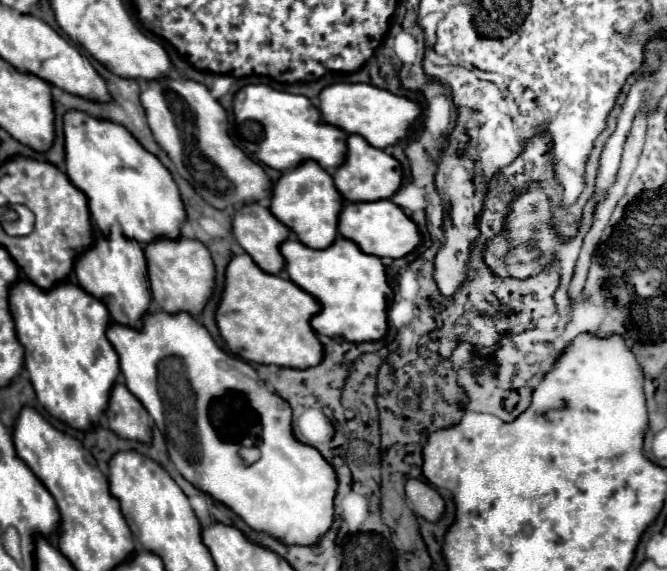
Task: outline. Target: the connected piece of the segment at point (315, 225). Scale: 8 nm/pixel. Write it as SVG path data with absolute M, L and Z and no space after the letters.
M306 160L300 166L284 172L278 182L272 186L270 196L270 212L288 226L290 232L298 236L304 246L312 248L324 248L330 246L336 238L336 224L338 224L338 212L342 210L344 198L334 188L332 176L318 166L314 160Z

